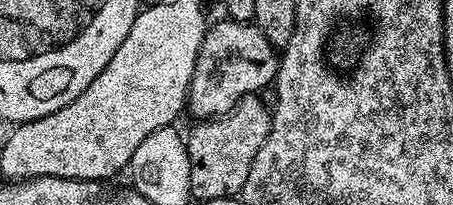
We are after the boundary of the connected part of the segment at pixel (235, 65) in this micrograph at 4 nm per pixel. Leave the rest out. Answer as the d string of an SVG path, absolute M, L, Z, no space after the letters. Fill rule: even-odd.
M220 20L208 27L205 31L205 39L201 45L201 51L195 64L195 72L191 76L189 85L188 113L194 114L194 119L219 118L222 114L228 114L237 107L240 98L246 98L248 94L257 94L265 85L272 83L277 76L277 63L279 61L278 47L271 45L267 36L259 32L255 24L248 22L230 22Z

